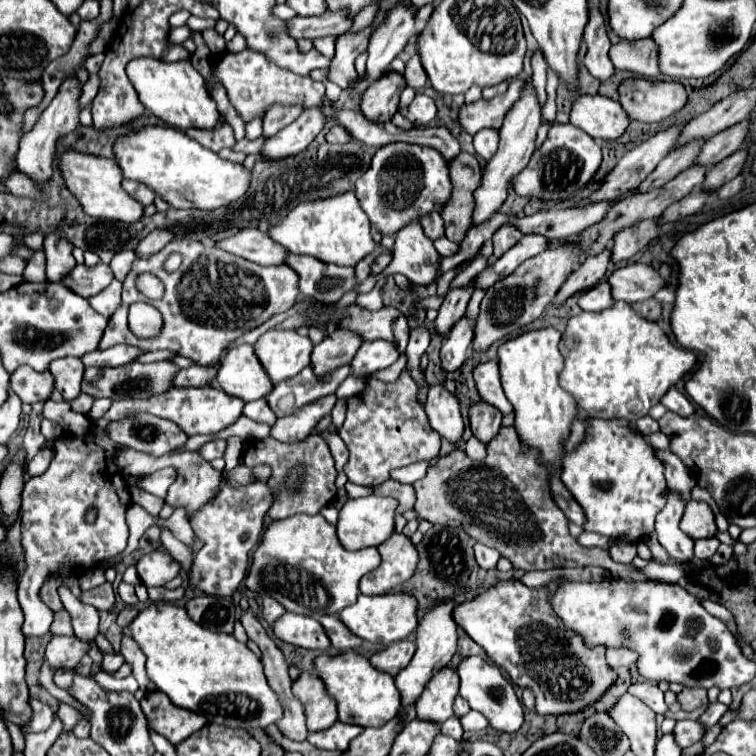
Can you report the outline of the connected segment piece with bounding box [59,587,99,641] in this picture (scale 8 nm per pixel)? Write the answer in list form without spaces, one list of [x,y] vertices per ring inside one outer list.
[[[59,587],[59,597],[67,609],[67,613],[71,615],[73,621],[73,631],[81,641],[91,641],[97,635],[97,627],[99,627],[99,611],[93,605],[83,603],[81,599],[77,599],[69,587]]]

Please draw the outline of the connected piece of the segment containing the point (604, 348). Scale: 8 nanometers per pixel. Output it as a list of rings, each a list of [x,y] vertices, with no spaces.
[[[623,301],[599,313],[579,313],[567,321],[559,343],[565,357],[559,385],[569,391],[589,417],[623,417],[635,423],[657,405],[663,395],[681,381],[697,363],[689,349],[675,347],[657,321],[645,319]]]

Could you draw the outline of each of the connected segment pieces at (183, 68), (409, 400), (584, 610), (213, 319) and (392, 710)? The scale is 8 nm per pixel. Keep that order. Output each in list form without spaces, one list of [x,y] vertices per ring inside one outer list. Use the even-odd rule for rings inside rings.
[[[141,57],[127,65],[127,75],[135,91],[139,93],[139,99],[145,105],[145,109],[157,119],[161,119],[165,125],[181,131],[187,131],[191,127],[211,131],[219,125],[221,115],[217,111],[217,103],[211,99],[209,91],[205,89],[203,77],[191,67],[191,63],[165,63],[155,61],[151,57]]]
[[[409,369],[401,371],[395,383],[385,383],[375,377],[367,377],[365,389],[359,395],[347,399],[347,417],[339,429],[339,437],[349,449],[349,461],[345,475],[357,485],[379,485],[389,479],[393,469],[405,467],[415,461],[431,461],[439,455],[441,437],[429,423],[423,405],[417,399],[419,385],[411,377]]]
[[[607,577],[599,583],[563,583],[557,593],[551,597],[555,603],[555,613],[565,621],[567,627],[581,633],[587,645],[605,645],[605,647],[629,647],[639,653],[637,669],[643,677],[655,681],[683,683],[685,687],[703,685],[731,689],[749,683],[755,677],[755,663],[749,661],[741,649],[737,647],[733,635],[725,627],[725,623],[713,615],[709,615],[703,605],[689,595],[679,585],[641,581],[641,583],[625,583]]]
[[[177,239],[163,247],[149,259],[135,259],[127,279],[123,281],[123,305],[109,319],[109,325],[103,333],[99,349],[111,345],[135,345],[145,351],[171,349],[179,355],[193,359],[199,365],[209,365],[219,361],[223,349],[241,337],[245,331],[265,323],[269,317],[289,311],[299,299],[299,275],[289,265],[261,267],[237,255],[231,255],[219,247],[205,247],[193,239]],[[169,253],[181,253],[183,265],[175,273],[163,271],[163,261]],[[143,271],[157,275],[165,285],[165,297],[161,301],[145,299],[135,291],[135,277]],[[131,303],[151,303],[163,317],[161,333],[151,339],[135,337],[127,325],[127,307]]]
[[[343,651],[337,655],[321,653],[315,659],[315,671],[337,701],[339,721],[361,727],[383,727],[393,717],[397,717],[401,709],[401,693],[395,687],[393,677],[375,669],[363,655],[355,651]]]

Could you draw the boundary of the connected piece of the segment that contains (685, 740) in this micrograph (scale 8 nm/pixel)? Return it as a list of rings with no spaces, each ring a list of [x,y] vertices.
[[[677,721],[677,727],[673,729],[675,741],[679,741],[679,745],[683,749],[697,743],[699,739],[703,739],[705,731],[707,731],[707,727],[699,721]]]

